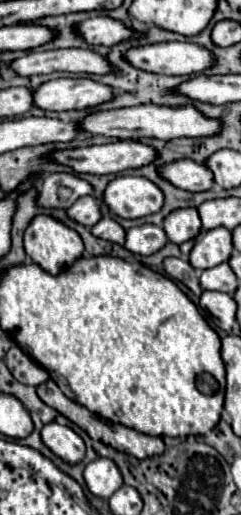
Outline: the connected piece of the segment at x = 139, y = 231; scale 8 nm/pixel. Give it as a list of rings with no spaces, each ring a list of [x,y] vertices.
[[[143,224],[143,226],[135,226],[127,230],[127,240],[125,240],[125,248],[135,252],[135,254],[155,254],[157,250],[161,250],[161,246],[165,246],[167,234],[161,226],[153,226],[153,224]]]

